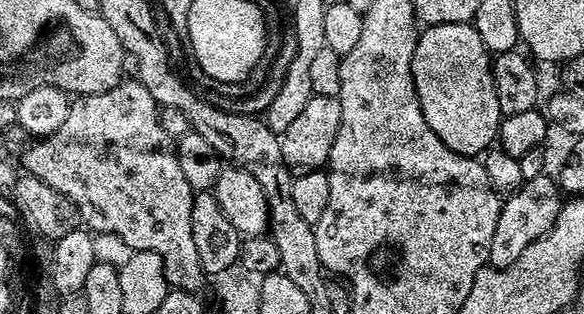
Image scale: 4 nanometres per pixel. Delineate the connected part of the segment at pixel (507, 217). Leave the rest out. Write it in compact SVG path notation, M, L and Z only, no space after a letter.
M546 174L525 180L510 195L505 196L500 217L496 221L496 233L492 233L492 249L488 260L491 267L507 267L540 237L552 229L564 202L563 192L557 182Z

